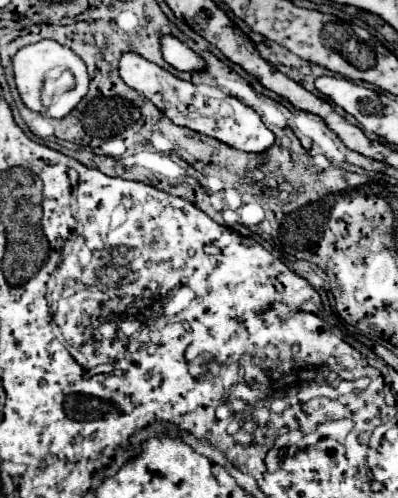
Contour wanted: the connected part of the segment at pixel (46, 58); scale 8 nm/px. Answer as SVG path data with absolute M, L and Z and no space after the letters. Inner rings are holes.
M40 40L36 44L28 44L24 48L20 48L16 52L16 56L12 58L12 68L14 68L14 80L16 80L16 88L18 88L18 94L22 98L22 102L26 104L26 108L34 110L34 112L40 112L40 114L46 114L50 118L64 118L66 114L70 114L76 104L86 96L88 92L88 72L86 72L86 64L68 48L68 46L62 46L54 40ZM50 70L70 70L74 76L76 76L76 88L66 92L62 98L60 98L60 104L54 104L54 106L42 106L40 102L40 88L42 88L42 82L44 82L44 76L50 72Z

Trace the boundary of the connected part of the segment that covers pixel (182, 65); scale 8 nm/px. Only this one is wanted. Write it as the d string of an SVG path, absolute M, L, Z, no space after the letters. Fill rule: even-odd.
M166 34L162 40L162 54L164 54L164 60L168 64L172 64L174 68L182 70L182 72L192 72L192 70L202 70L204 68L204 60L194 54L188 46L184 46L180 40L176 40L174 36Z

